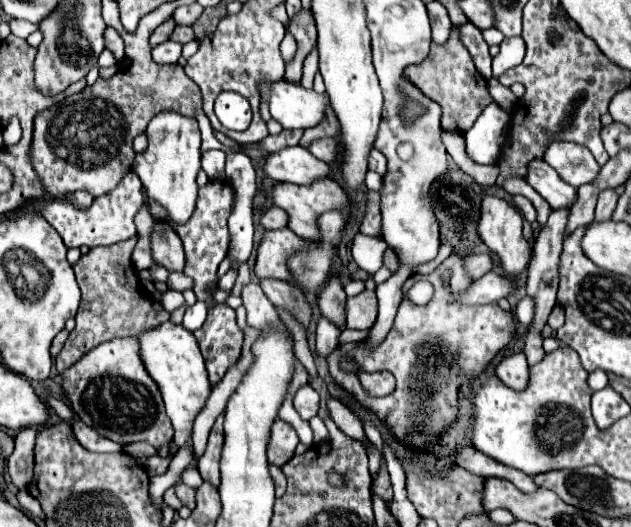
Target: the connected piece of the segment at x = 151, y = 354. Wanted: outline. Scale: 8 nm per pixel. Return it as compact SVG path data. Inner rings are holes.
M164 322L158 328L138 334L136 338L140 342L140 354L142 354L144 366L162 392L168 418L172 420L172 426L174 426L174 444L178 448L190 446L190 452L196 458L192 448L192 424L198 412L204 408L212 390L198 342L190 330L172 322Z

